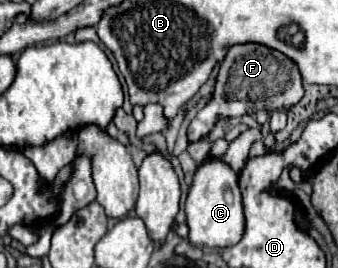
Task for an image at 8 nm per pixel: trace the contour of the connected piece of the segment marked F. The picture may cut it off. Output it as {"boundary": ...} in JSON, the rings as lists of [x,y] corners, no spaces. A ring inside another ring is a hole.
{"boundary":[[[238,44],[232,46],[220,64],[218,80],[214,86],[214,98],[208,106],[204,106],[196,118],[190,122],[188,140],[196,142],[206,136],[220,116],[232,118],[242,114],[254,114],[256,110],[288,110],[302,98],[302,78],[296,64],[286,58],[282,52],[270,50],[260,44]]]}

